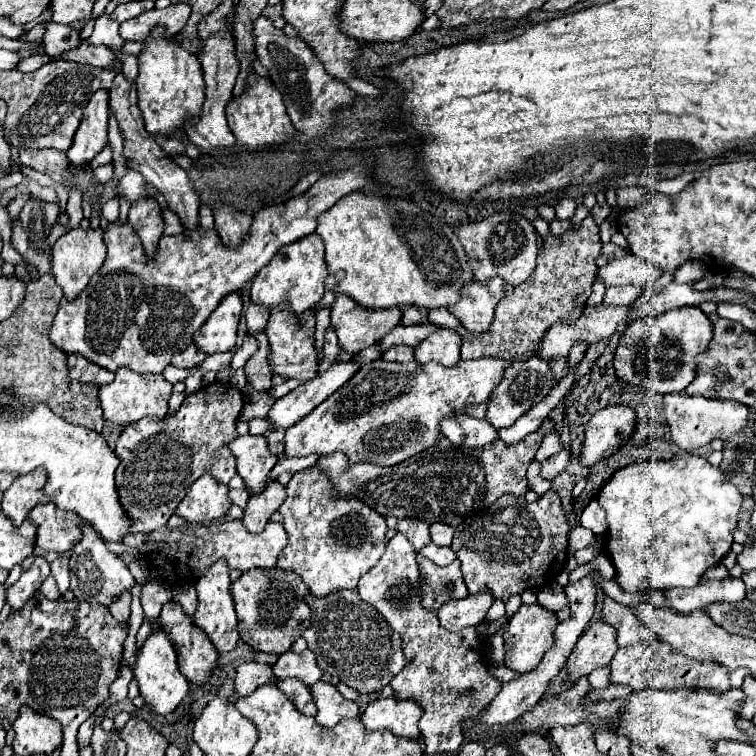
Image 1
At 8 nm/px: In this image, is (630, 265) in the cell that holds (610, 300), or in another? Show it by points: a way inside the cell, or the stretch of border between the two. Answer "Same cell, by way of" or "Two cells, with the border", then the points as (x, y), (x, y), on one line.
Two cells, with the border (606, 289), (610, 287), (624, 286), (627, 284), (634, 284), (644, 289)

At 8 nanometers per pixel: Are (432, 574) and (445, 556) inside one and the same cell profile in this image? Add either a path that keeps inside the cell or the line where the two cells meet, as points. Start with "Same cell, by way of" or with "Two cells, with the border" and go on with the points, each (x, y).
Two cells, with the border (419, 556), (428, 558), (437, 566), (442, 567), (448, 566), (456, 559)

